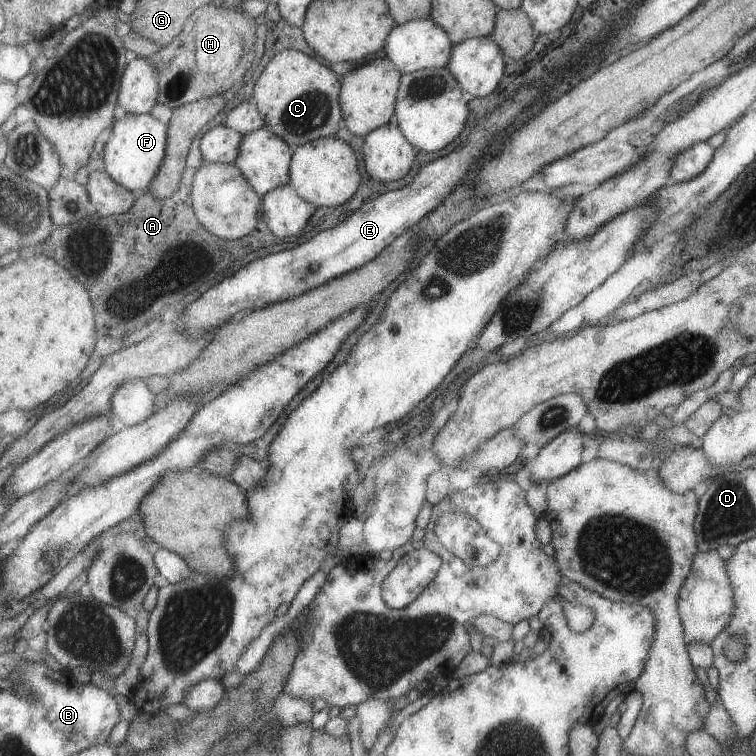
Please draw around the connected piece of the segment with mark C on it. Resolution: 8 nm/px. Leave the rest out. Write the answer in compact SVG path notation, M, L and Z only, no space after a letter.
M297 49L284 50L273 60L268 60L265 72L256 84L254 101L259 107L266 126L278 137L287 141L293 150L304 144L317 141L325 137L335 137L341 130L341 120L344 118L340 94L342 93L343 77L337 75L331 68L321 64L317 58L312 58L306 52Z

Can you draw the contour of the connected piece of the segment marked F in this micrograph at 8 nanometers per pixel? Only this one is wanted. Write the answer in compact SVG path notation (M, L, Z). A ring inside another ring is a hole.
M127 112L124 117L116 119L116 123L111 128L111 135L103 150L106 171L123 186L126 186L134 193L142 194L152 186L156 175L159 174L162 164L165 162L168 147L169 124L163 124L153 114L133 114Z

